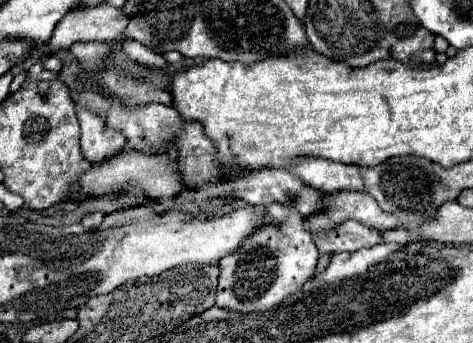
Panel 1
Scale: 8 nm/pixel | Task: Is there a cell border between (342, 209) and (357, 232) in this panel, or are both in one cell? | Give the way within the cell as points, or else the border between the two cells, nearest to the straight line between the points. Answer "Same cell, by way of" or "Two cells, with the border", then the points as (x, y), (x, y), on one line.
Two cells, with the border (312, 234), (327, 233), (328, 230), (335, 229), (345, 219), (356, 219), (358, 222), (363, 223), (363, 225), (372, 227), (374, 230), (384, 231)

